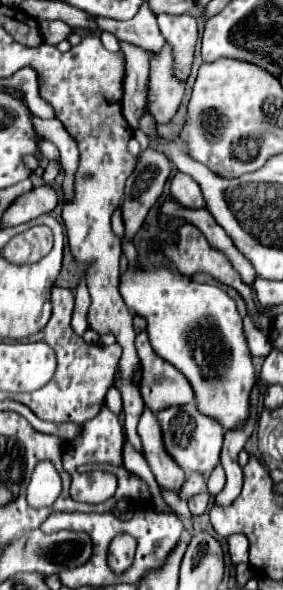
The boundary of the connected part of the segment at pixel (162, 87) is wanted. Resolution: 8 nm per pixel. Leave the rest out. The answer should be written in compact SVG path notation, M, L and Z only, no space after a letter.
M168 48L160 54L150 54L150 90L148 90L148 102L150 110L158 124L168 124L184 96L184 86L176 86L172 82L172 74L168 74L168 62L172 62L172 54L168 54Z

